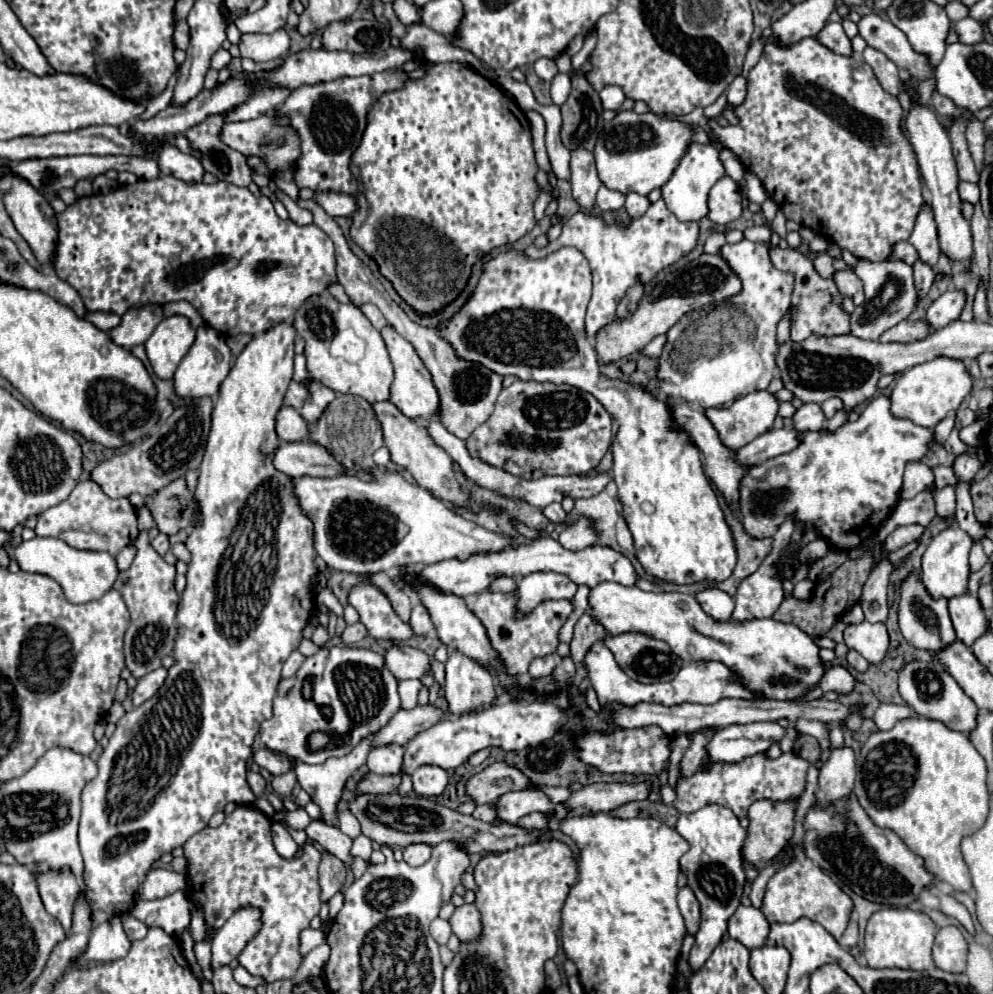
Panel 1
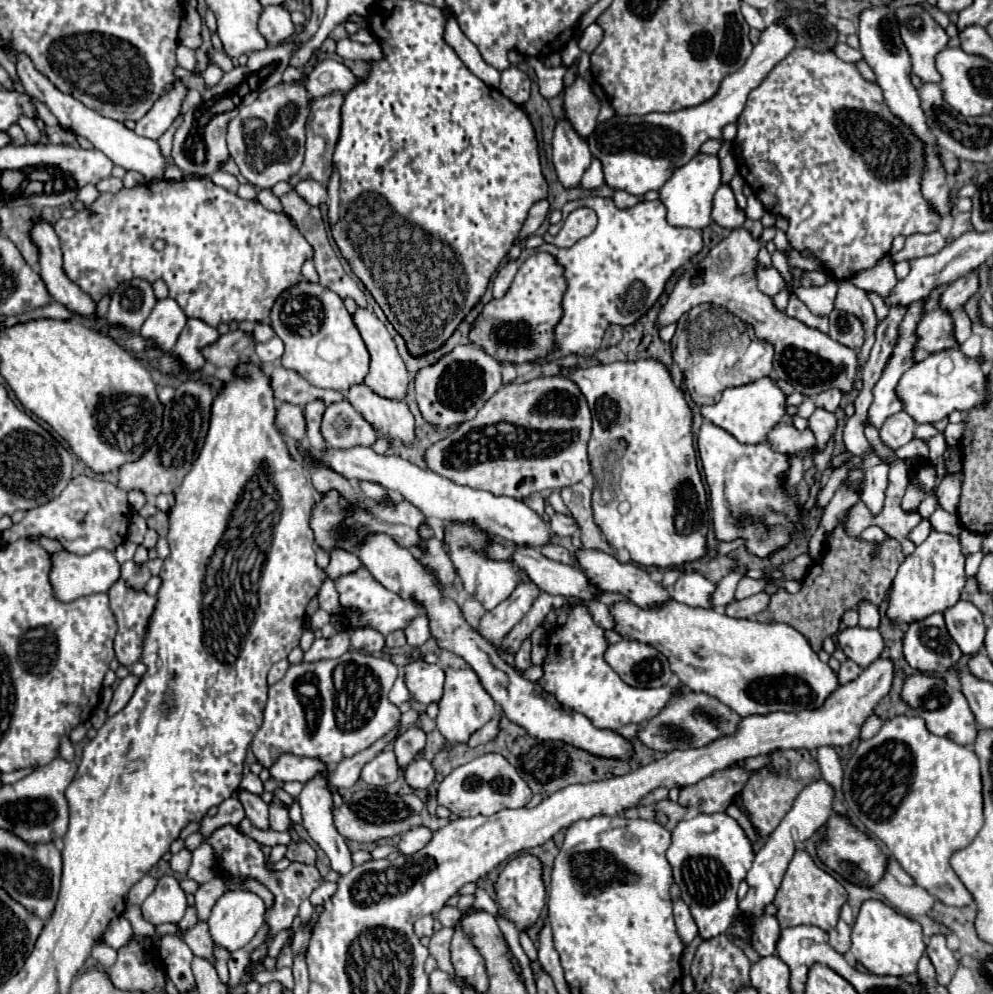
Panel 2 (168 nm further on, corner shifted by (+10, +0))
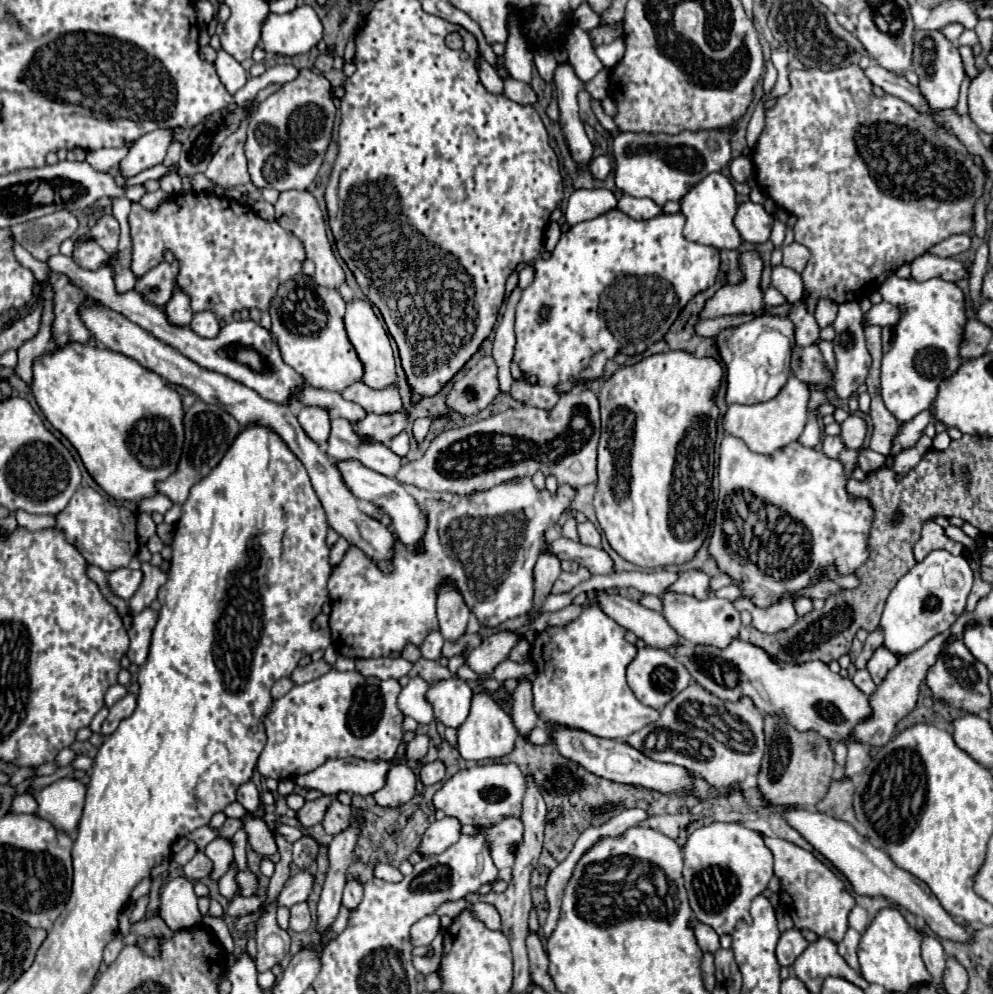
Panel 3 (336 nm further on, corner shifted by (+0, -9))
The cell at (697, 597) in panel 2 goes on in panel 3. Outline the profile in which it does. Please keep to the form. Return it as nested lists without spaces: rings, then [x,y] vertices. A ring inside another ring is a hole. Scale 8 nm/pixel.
[[[682,570],[678,572],[678,580],[670,584],[666,590],[678,594],[690,594],[698,600],[704,600],[708,598],[708,582],[710,578],[702,570]]]

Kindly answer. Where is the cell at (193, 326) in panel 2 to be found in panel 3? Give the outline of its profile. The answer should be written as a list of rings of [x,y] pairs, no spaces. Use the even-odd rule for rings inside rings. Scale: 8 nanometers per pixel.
[[[202,310],[202,312],[194,312],[190,328],[200,336],[216,336],[216,332],[220,330],[220,322],[214,312]]]

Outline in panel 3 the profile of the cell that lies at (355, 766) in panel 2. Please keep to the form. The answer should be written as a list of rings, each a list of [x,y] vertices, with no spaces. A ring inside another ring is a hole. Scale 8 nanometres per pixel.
[[[322,796],[314,802],[306,802],[298,812],[296,812],[296,820],[304,826],[304,828],[312,828],[314,824],[322,822],[324,812],[328,808],[328,800],[332,800],[330,796]]]

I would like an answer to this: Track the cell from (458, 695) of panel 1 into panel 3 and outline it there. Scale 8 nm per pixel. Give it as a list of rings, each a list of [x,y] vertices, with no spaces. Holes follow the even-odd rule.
[[[486,692],[474,694],[472,698],[472,712],[468,720],[458,728],[458,752],[466,760],[486,760],[486,758],[502,758],[514,750],[518,732],[512,724],[510,714],[492,700]]]

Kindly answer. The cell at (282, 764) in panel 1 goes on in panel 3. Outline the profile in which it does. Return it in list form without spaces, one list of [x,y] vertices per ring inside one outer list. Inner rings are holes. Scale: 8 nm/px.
[[[342,758],[330,760],[316,768],[310,774],[296,778],[300,788],[314,788],[322,794],[360,794],[368,796],[384,788],[386,774],[392,768],[392,762],[384,760],[362,760],[362,758]]]

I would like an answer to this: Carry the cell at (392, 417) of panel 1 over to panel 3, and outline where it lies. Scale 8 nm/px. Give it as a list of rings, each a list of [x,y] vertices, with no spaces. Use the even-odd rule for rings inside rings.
[[[362,380],[342,390],[342,398],[360,404],[366,412],[372,412],[372,414],[388,414],[388,412],[398,412],[402,408],[402,398],[396,386],[374,390],[374,388],[368,388]]]

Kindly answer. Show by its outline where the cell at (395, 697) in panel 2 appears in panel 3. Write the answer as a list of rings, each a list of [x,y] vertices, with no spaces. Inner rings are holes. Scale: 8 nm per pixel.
[[[414,676],[414,678],[410,678],[410,682],[402,688],[402,692],[398,696],[398,708],[406,716],[412,716],[418,724],[430,724],[434,720],[432,706],[426,700],[428,688],[430,688],[430,684],[426,680],[422,680],[420,676]]]

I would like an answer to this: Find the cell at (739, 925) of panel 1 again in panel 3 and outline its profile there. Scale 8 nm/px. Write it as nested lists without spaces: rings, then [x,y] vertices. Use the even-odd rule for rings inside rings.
[[[796,928],[786,930],[778,940],[778,948],[776,948],[778,962],[782,966],[792,966],[794,960],[806,950],[806,946],[808,946],[808,942],[800,930],[796,930]]]

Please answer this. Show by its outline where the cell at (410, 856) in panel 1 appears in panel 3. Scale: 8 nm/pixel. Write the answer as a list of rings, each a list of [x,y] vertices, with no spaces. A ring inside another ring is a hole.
[[[444,816],[442,820],[432,822],[422,836],[418,852],[420,854],[444,852],[448,846],[452,846],[460,838],[460,828],[462,828],[462,824],[452,816]]]

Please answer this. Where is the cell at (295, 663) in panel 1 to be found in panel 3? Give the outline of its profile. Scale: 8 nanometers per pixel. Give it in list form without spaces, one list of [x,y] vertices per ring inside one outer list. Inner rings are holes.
[[[280,678],[280,680],[272,686],[272,698],[274,698],[274,700],[278,700],[280,696],[288,694],[292,686],[294,686],[294,684],[292,684],[292,680],[290,680],[290,678]]]

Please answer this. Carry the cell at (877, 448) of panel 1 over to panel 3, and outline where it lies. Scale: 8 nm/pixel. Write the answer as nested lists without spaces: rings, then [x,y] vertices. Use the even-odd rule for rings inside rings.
[[[898,276],[886,278],[880,286],[880,294],[886,302],[900,308],[902,316],[894,330],[892,348],[882,360],[882,400],[898,422],[908,422],[922,410],[930,408],[942,380],[950,378],[960,364],[960,344],[964,340],[966,312],[964,294],[956,282],[932,278],[926,282],[904,280]],[[920,366],[920,372],[916,370]]]

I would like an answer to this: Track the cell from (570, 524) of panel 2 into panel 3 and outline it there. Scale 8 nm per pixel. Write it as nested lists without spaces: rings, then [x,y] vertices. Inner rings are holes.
[[[592,522],[578,524],[578,534],[580,534],[580,542],[582,542],[582,544],[600,548],[600,532],[596,530],[596,526],[594,526]]]

